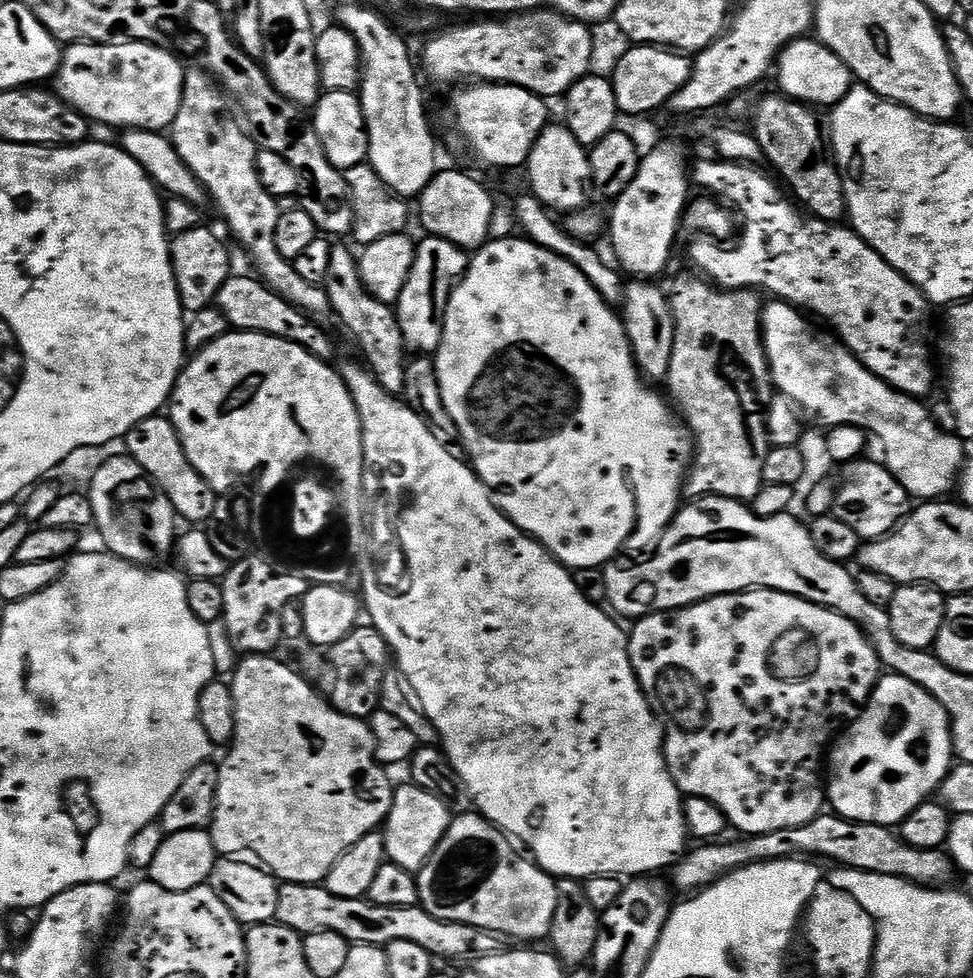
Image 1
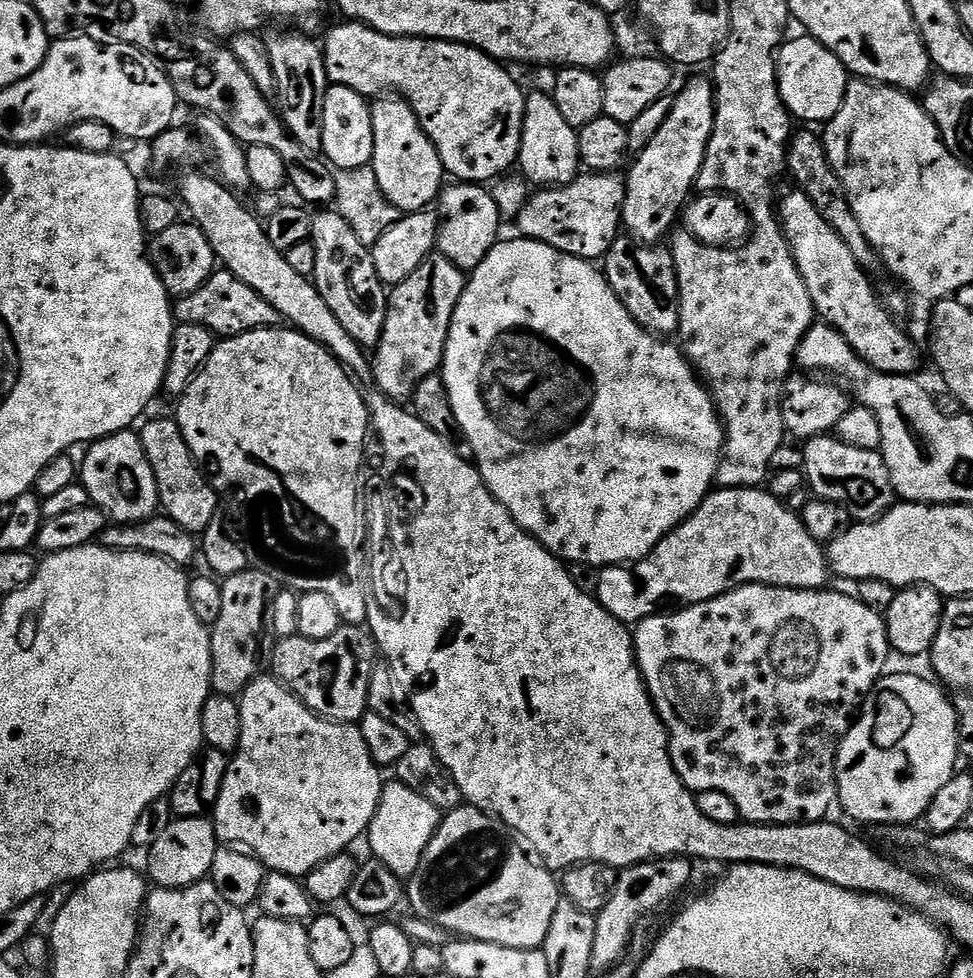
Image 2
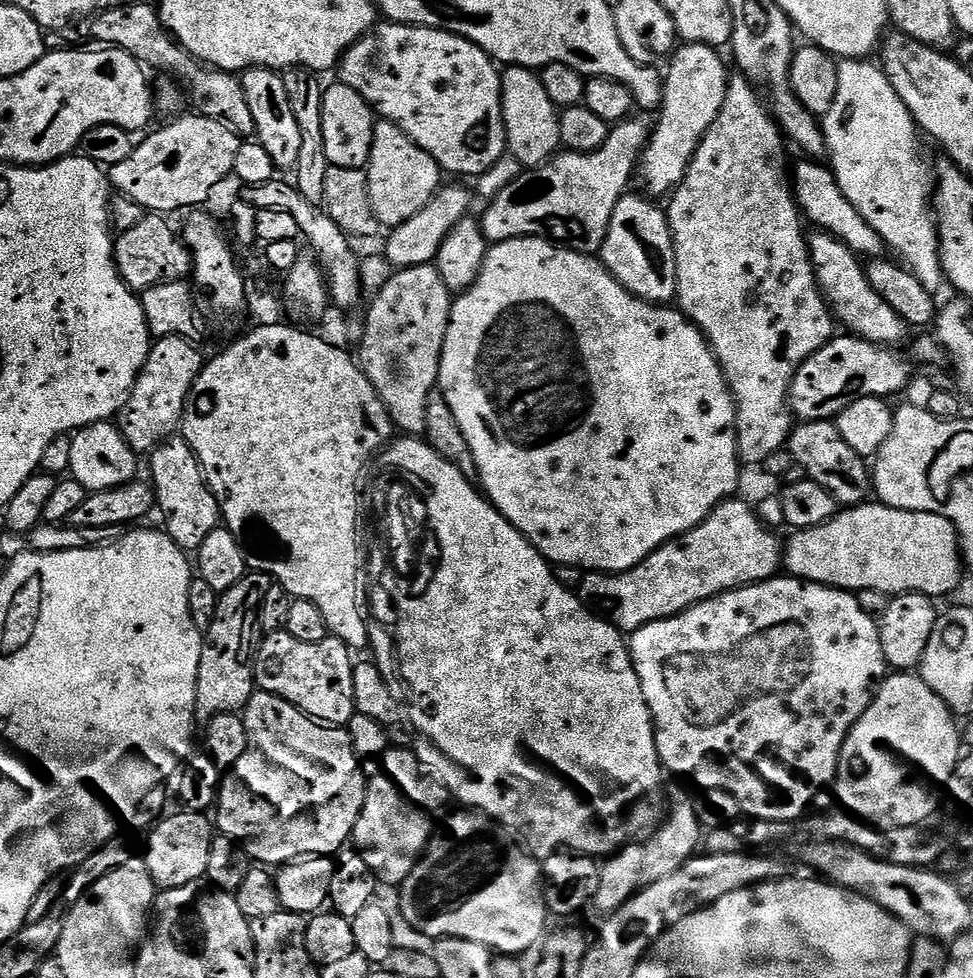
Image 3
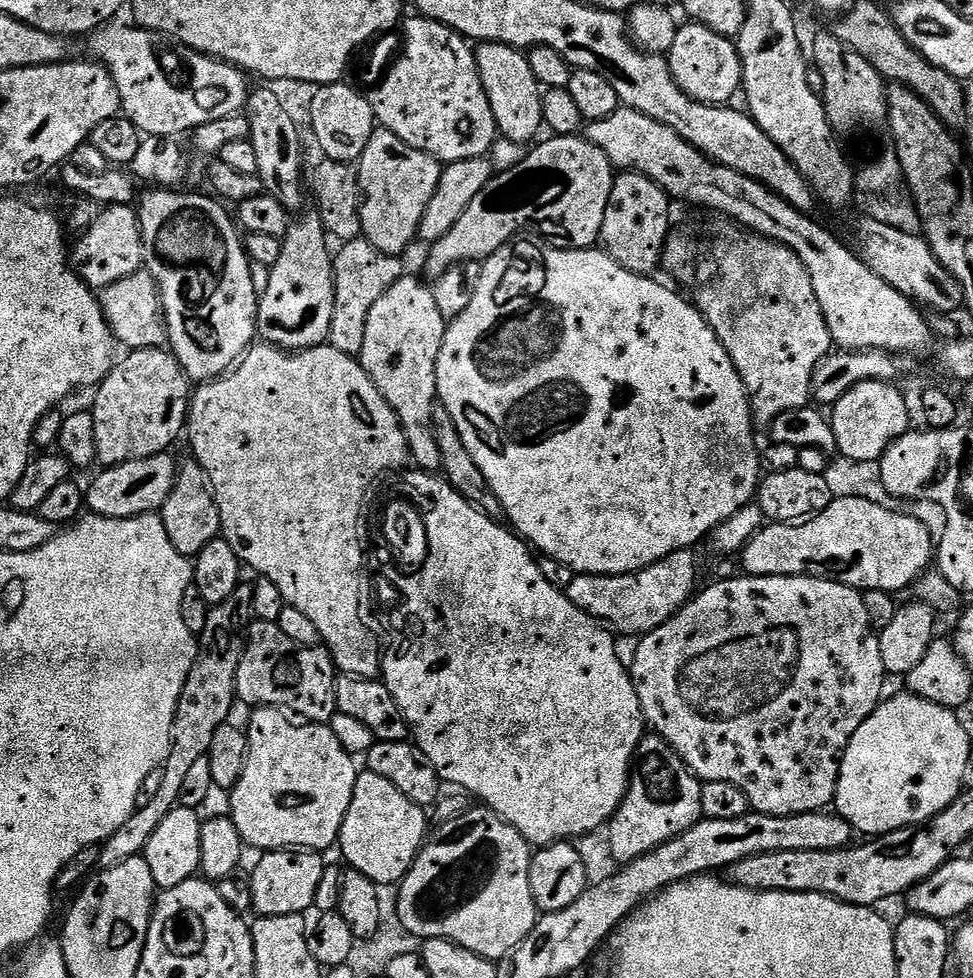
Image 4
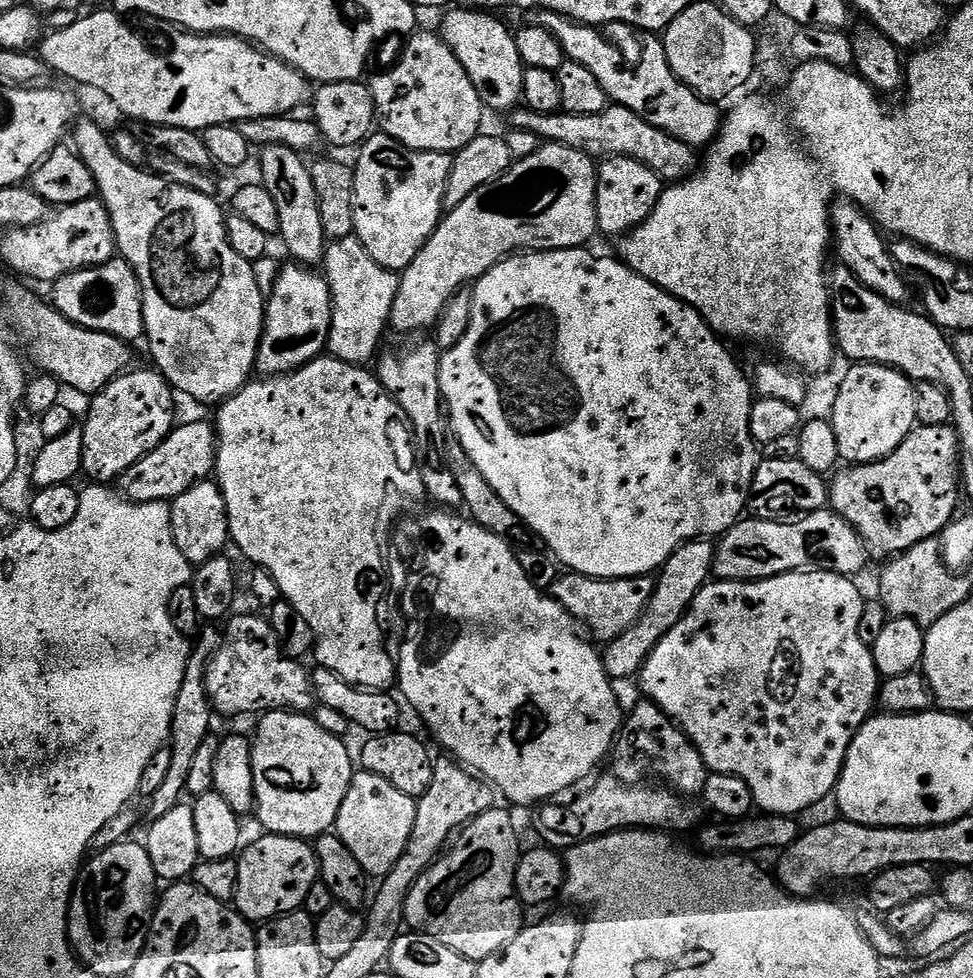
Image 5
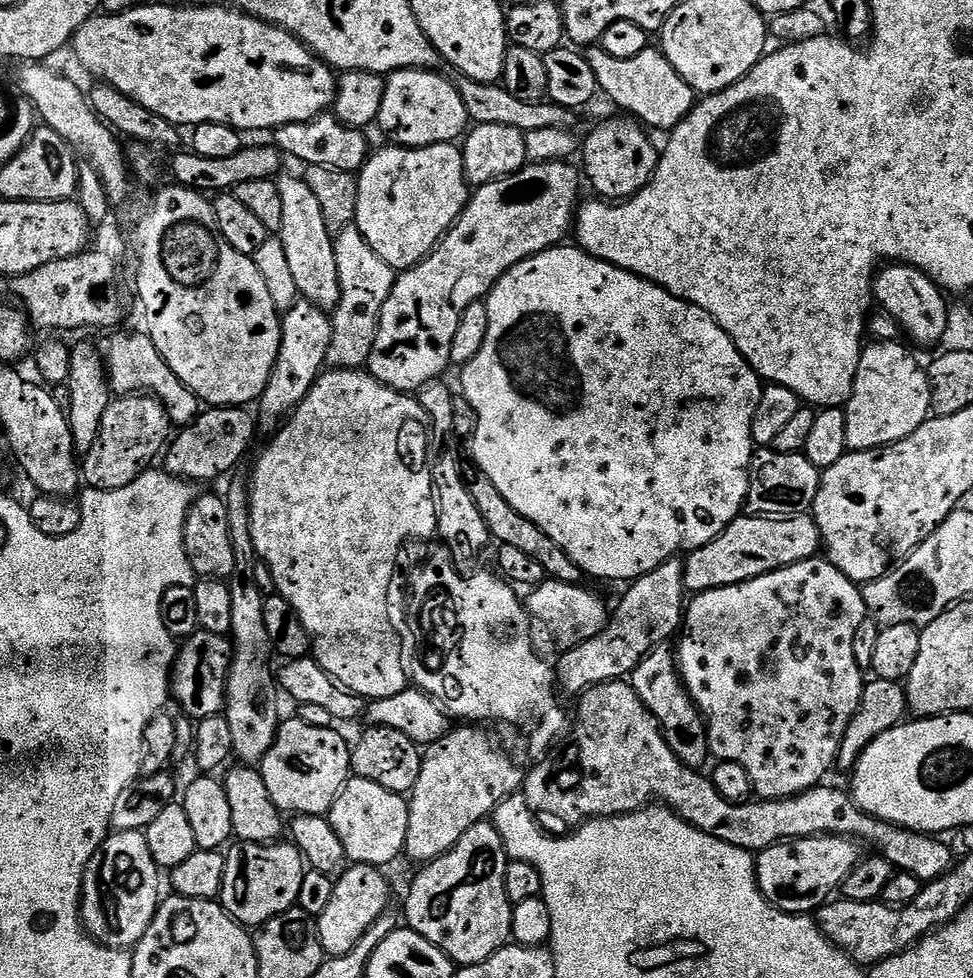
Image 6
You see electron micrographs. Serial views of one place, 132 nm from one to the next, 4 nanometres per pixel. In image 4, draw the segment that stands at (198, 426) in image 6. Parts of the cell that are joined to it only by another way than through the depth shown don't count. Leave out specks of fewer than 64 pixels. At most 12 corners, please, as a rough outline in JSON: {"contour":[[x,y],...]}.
{"contour":[[168,452],[105,467],[91,515],[159,513],[176,485]]}

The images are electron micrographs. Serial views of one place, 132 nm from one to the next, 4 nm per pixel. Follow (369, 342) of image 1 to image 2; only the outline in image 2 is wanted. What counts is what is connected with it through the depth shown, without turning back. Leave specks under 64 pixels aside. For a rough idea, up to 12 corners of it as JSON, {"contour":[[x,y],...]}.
{"contour":[[335,210],[311,217],[311,279],[361,348],[389,293],[371,247]]}

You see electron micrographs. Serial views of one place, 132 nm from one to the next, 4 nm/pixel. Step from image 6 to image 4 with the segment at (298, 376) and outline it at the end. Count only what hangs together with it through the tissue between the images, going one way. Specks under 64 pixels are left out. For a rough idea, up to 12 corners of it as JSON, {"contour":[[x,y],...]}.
{"contour":[[319,212],[289,223],[258,297],[263,343],[327,341],[334,256]]}

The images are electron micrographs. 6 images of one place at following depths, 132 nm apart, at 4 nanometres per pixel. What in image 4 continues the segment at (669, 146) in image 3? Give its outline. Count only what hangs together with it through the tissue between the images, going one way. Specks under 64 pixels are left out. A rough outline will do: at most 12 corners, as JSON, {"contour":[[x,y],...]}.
{"contour":[[695,22],[667,52],[674,82],[698,104],[741,91],[735,43]]}

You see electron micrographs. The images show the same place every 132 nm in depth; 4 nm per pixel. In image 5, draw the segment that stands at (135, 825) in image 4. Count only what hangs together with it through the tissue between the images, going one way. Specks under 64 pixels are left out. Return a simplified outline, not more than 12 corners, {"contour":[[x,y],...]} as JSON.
{"contour":[[208,626],[191,649],[174,702],[170,771],[147,819],[170,814],[186,791],[198,746],[213,731],[204,669],[222,632]]}

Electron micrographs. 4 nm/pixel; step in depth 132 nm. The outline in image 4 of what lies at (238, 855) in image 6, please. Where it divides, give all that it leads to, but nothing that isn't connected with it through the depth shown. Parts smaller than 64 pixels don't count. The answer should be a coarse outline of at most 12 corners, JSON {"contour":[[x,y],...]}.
{"contour":[[268,850],[250,875],[260,916],[299,916],[326,867],[316,850]]}

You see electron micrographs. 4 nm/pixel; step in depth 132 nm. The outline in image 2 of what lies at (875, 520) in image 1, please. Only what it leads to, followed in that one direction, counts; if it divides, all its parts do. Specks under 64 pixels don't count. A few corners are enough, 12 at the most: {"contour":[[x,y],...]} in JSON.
{"contour":[[832,434],[805,439],[811,495],[842,506],[849,521],[892,507],[879,451]]}

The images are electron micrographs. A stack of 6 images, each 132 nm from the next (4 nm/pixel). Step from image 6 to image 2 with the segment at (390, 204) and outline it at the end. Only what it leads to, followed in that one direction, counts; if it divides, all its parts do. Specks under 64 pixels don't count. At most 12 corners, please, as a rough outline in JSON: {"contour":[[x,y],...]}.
{"contour":[[402,98],[372,104],[371,165],[404,214],[435,205],[444,163]]}

